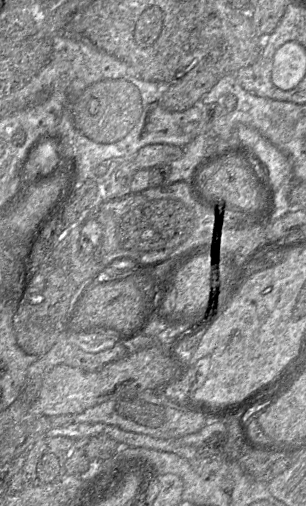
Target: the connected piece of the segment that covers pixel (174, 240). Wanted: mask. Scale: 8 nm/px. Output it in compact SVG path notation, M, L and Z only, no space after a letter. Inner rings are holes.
M159 199L138 206L122 218L118 226L120 248L131 251L160 251L184 242L194 227L194 209L179 200Z

